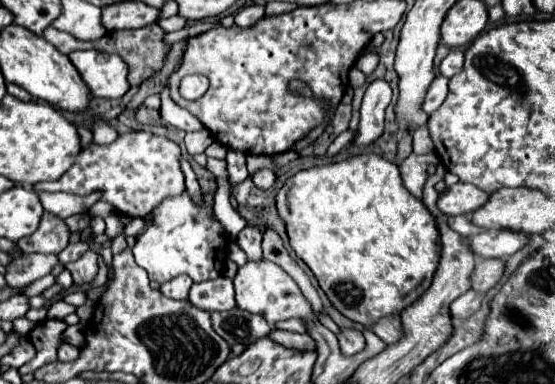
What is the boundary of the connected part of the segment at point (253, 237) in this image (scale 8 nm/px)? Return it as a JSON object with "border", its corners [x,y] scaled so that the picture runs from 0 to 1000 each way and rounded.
{"border":[[[445,586],[427,617],[431,643],[445,659],[445,669],[452,680],[467,680],[470,674],[470,617],[474,617],[474,607],[459,586]]]}

